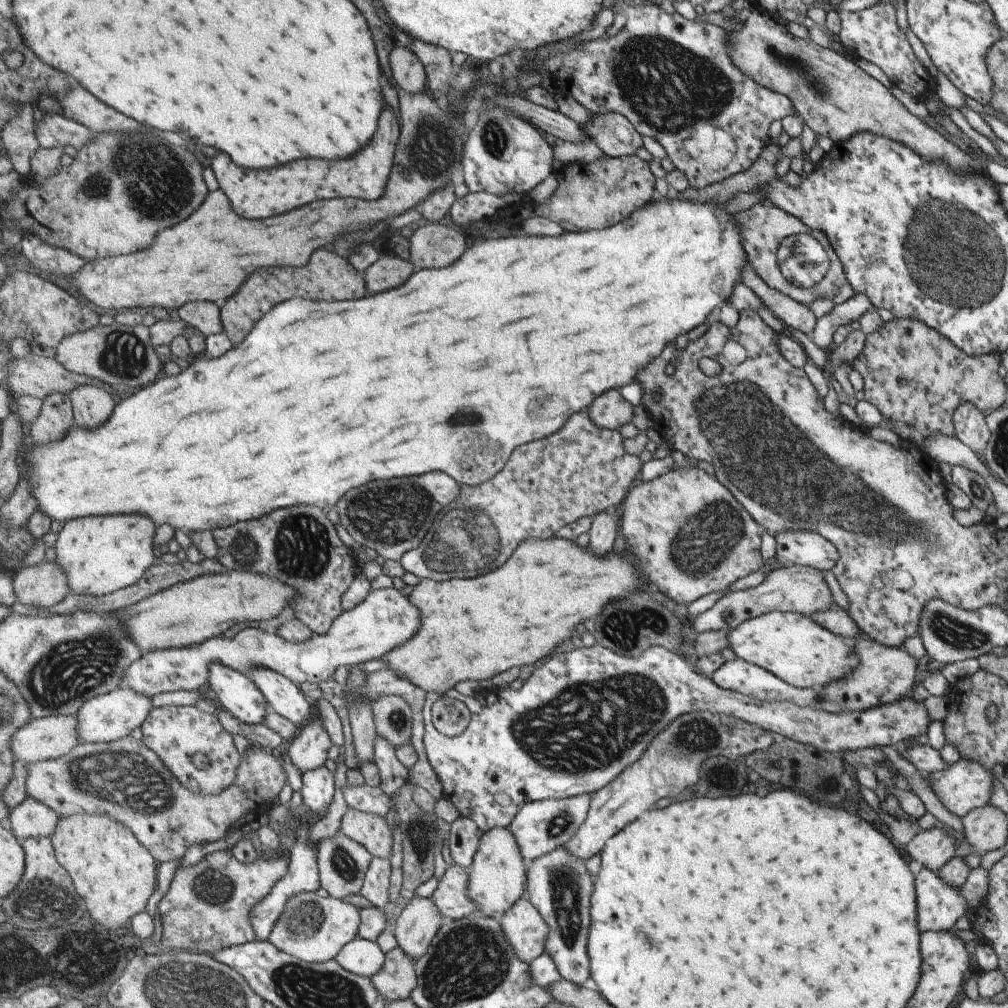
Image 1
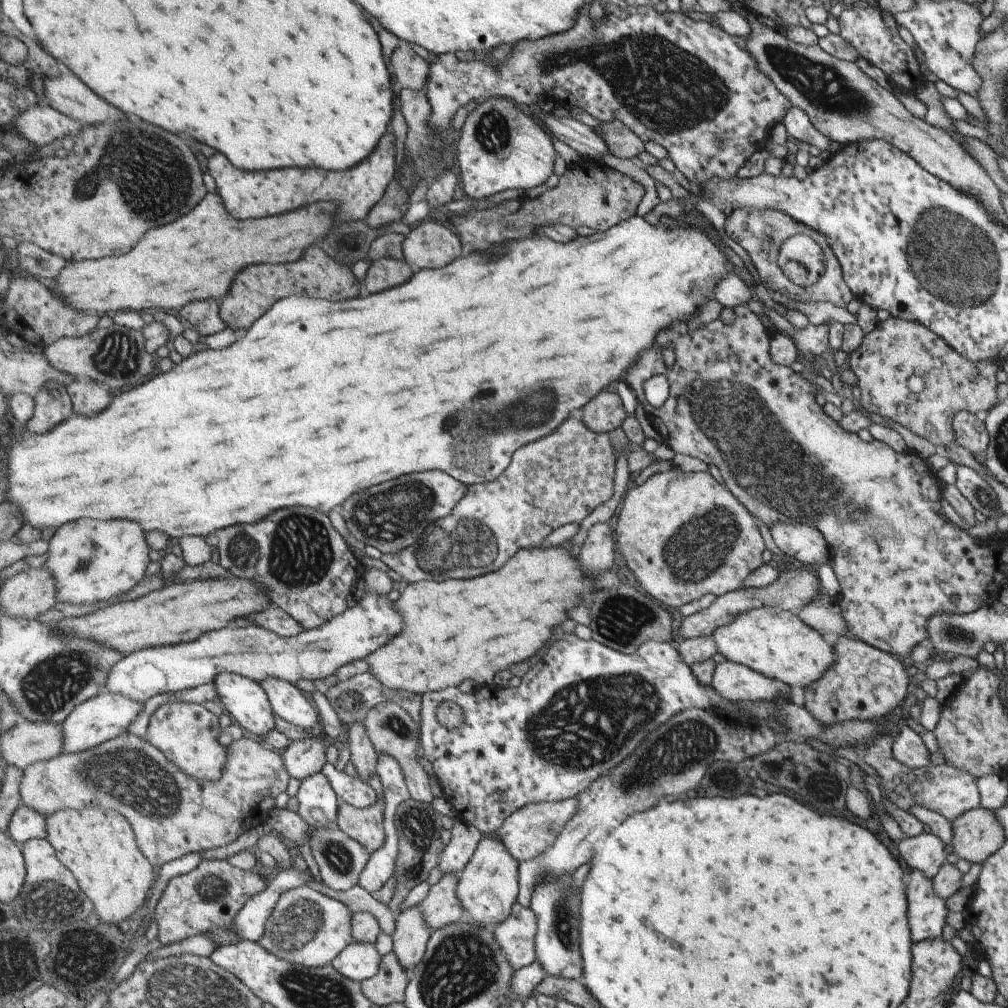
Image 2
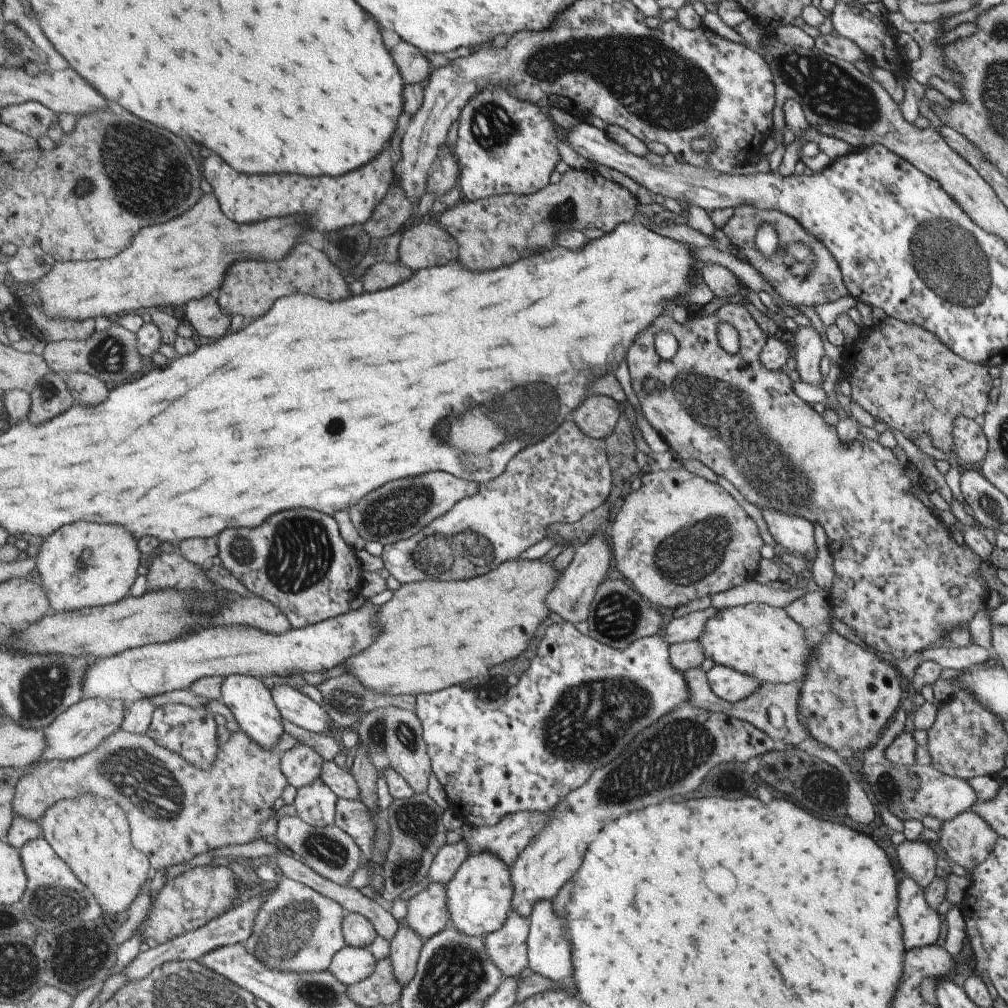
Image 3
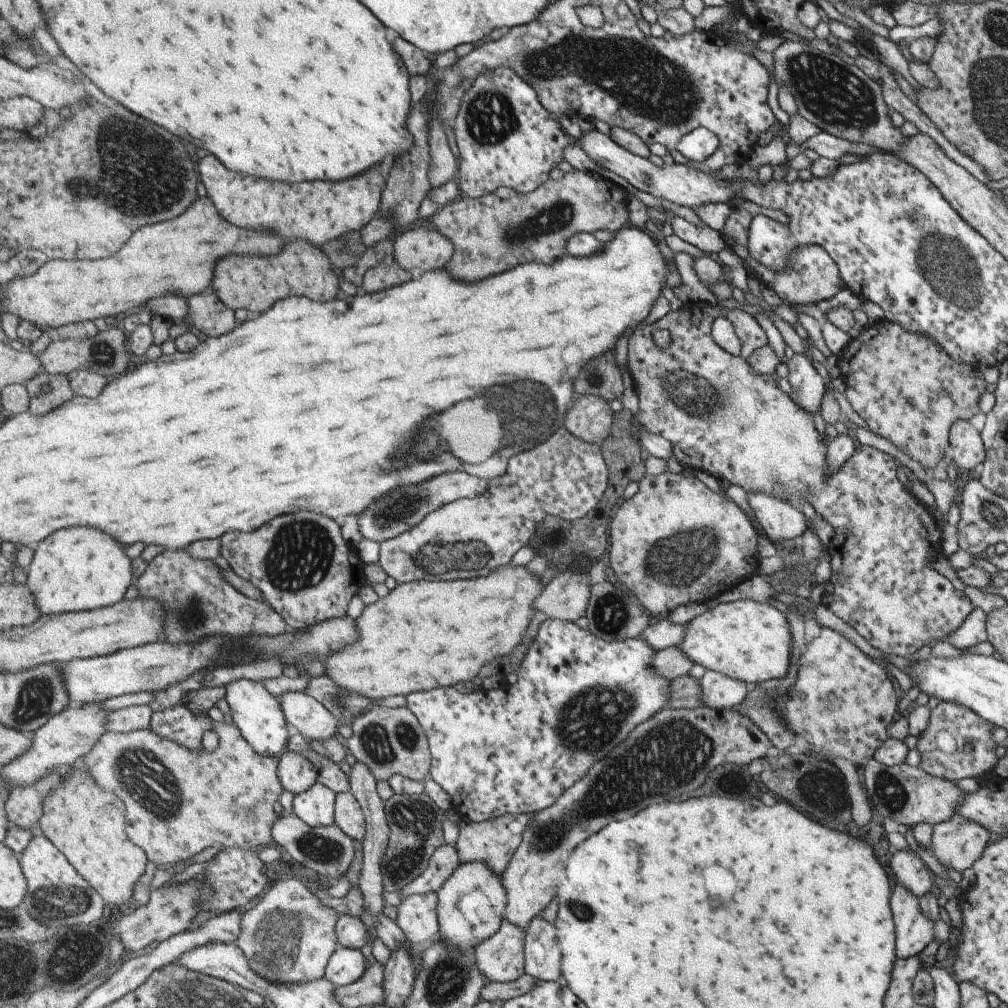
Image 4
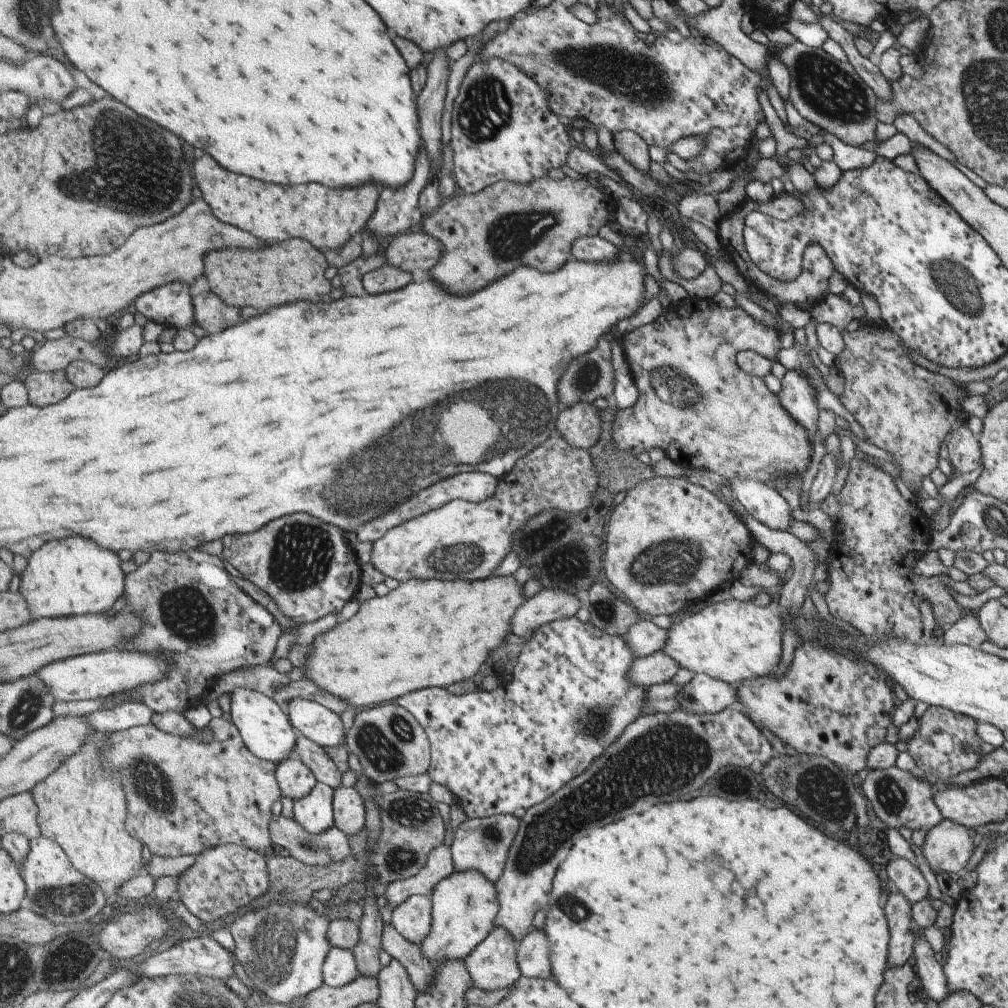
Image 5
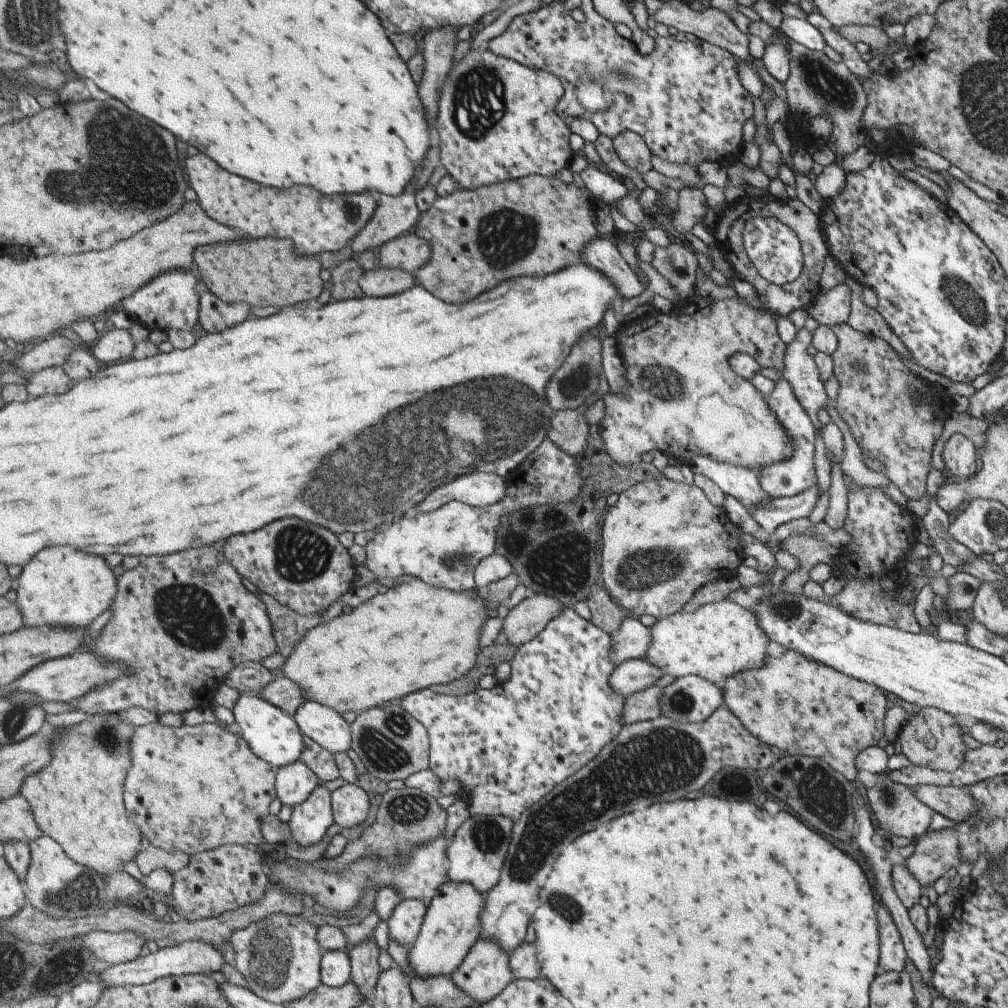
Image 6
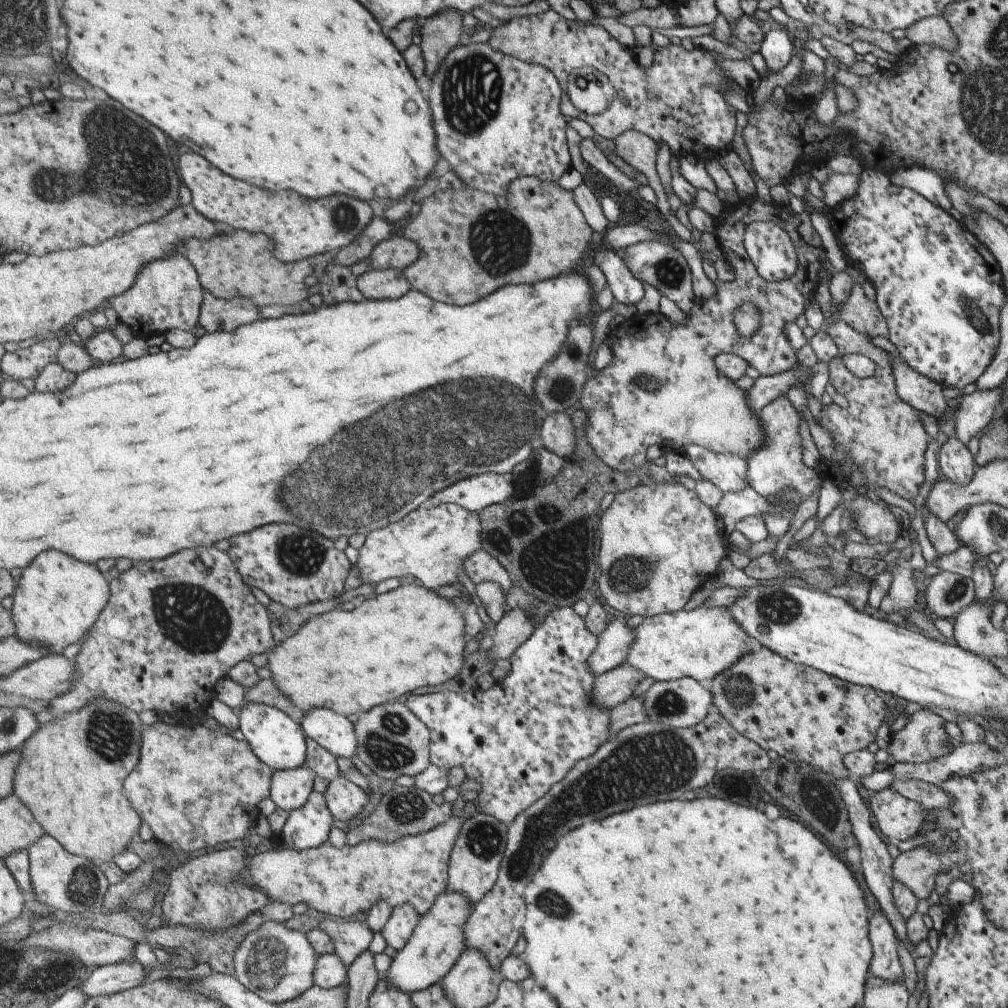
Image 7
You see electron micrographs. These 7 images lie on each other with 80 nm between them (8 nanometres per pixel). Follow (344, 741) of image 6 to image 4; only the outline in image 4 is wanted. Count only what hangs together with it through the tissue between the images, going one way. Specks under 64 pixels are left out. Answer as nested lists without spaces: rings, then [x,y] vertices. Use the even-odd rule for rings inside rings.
[[[286,692],[279,697],[289,726],[293,731],[301,732],[305,738],[327,740],[333,735],[338,736],[338,720],[323,706],[320,700],[314,699],[311,695],[304,692]]]

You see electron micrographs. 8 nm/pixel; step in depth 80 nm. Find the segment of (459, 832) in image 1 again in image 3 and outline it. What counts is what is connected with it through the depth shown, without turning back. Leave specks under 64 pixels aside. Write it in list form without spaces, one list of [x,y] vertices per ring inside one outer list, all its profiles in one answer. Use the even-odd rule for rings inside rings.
[[[461,838],[456,844],[446,845],[435,856],[433,865],[427,874],[430,884],[443,884],[447,886],[457,874],[457,870],[470,858],[469,846],[465,844],[465,839]]]

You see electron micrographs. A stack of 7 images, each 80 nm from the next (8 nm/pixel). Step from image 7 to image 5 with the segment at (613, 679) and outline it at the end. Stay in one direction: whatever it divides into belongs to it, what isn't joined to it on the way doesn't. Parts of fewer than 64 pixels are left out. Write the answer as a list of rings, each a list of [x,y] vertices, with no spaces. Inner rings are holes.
[[[655,651],[644,657],[637,657],[629,667],[629,680],[647,688],[669,679],[680,666],[663,651]]]

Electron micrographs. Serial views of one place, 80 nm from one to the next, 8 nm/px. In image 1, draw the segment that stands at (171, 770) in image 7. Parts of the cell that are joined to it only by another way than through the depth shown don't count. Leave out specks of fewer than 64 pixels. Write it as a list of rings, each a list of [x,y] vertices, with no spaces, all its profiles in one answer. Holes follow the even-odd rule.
[[[132,736],[95,744],[80,744],[66,756],[31,763],[27,772],[27,796],[53,808],[57,814],[108,815],[131,828],[137,840],[160,864],[183,859],[195,845],[223,840],[248,814],[261,819],[275,806],[273,798],[289,783],[277,753],[253,743],[247,758],[241,756],[237,780],[221,794],[189,790],[165,766],[161,756]]]

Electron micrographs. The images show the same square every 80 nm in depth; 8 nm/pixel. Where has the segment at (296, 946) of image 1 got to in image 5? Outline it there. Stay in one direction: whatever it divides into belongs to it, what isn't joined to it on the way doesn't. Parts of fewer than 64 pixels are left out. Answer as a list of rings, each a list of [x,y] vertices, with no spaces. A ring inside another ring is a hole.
[[[295,901],[289,904],[271,903],[263,909],[247,911],[235,918],[229,930],[235,940],[236,955],[249,979],[271,999],[271,1002],[289,1005],[325,984],[323,965],[333,948],[328,937],[332,922],[327,916],[322,916],[315,908],[311,908],[308,903],[302,905]]]

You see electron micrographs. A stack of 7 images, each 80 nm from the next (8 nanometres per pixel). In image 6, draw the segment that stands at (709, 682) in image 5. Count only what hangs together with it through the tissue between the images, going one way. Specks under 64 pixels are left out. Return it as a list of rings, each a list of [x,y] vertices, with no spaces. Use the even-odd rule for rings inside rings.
[[[695,675],[677,677],[659,700],[660,715],[690,723],[705,720],[723,704],[721,686]]]

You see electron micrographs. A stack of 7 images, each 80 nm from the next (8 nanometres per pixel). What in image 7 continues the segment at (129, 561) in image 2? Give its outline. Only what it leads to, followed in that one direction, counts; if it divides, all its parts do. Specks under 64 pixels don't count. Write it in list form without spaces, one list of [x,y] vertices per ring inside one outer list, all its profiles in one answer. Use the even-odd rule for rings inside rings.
[[[49,550],[40,554],[25,570],[17,581],[12,611],[16,620],[16,634],[24,641],[37,641],[50,652],[63,654],[69,644],[75,644],[87,630],[90,630],[112,598],[111,579],[101,572],[95,563],[88,563],[59,550]]]

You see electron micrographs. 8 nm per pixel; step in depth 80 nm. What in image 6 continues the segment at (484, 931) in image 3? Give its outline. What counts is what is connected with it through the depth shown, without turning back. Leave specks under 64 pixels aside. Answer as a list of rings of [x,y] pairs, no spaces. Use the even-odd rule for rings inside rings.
[[[449,880],[436,892],[428,906],[428,914],[417,942],[410,948],[410,963],[421,976],[452,974],[464,962],[472,948],[481,940],[482,916],[486,909],[488,896],[474,884],[458,883]]]

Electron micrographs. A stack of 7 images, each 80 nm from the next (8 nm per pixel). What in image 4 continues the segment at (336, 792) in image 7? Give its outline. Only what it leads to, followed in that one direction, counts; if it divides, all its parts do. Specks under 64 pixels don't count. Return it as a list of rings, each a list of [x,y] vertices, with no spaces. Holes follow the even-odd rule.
[[[352,791],[339,793],[336,796],[335,820],[335,824],[345,834],[363,844],[367,832],[366,818],[363,808]]]

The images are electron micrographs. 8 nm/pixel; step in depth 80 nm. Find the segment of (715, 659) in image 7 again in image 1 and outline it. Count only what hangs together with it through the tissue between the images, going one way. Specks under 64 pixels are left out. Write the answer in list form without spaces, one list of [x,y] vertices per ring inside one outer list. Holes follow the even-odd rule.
[[[772,611],[749,618],[727,631],[727,648],[736,658],[755,664],[782,682],[798,689],[820,688],[831,680],[847,676],[857,664],[857,656],[843,638],[817,626],[809,616]]]

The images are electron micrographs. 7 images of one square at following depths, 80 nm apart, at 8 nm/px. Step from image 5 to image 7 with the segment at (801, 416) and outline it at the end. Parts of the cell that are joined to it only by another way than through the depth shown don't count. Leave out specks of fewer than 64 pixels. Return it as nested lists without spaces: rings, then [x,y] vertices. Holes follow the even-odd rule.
[[[780,394],[770,400],[757,413],[766,438],[760,449],[745,458],[746,481],[748,486],[764,497],[773,497],[781,490],[795,490],[801,497],[807,498],[820,488],[820,479],[816,472],[801,461],[803,448],[801,448],[799,435],[800,415],[785,394]]]

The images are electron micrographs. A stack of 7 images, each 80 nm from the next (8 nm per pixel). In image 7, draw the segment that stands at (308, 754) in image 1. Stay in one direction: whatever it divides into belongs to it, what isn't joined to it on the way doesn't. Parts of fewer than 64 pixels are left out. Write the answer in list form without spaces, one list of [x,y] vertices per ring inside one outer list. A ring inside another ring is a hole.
[[[307,765],[296,769],[275,771],[272,780],[272,795],[270,796],[279,809],[290,813],[292,810],[304,807],[313,792],[315,776]]]

